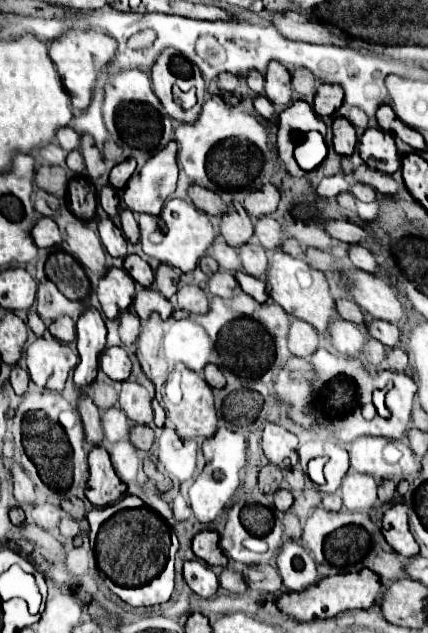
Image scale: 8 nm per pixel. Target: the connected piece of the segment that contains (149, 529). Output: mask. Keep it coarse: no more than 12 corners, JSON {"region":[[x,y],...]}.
{"region":[[124,495],[86,515],[106,585],[166,603],[170,527]]}

